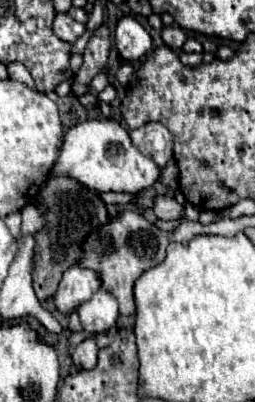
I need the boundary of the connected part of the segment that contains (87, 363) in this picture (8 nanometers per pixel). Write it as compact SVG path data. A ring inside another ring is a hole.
M86 338L84 342L80 342L76 346L72 360L78 370L90 370L96 366L96 356L98 356L98 346L96 346L94 338Z

